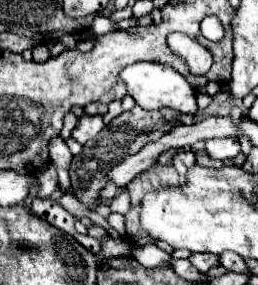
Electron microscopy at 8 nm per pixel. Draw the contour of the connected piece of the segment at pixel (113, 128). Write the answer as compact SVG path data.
M134 106L130 112L122 112L118 118L114 118L94 140L88 140L88 144L82 146L82 152L72 158L70 164L70 182L72 182L72 194L88 208L96 210L96 204L100 200L100 192L108 182L108 172L118 162L122 162L126 156L136 154L144 144L158 140L162 134L166 134L172 126L172 118L178 116L176 110L162 108L162 110L144 110L140 106Z

